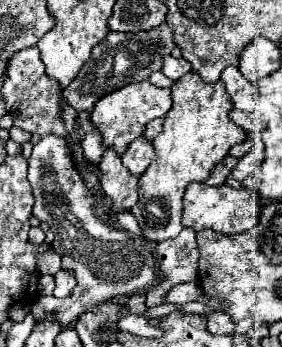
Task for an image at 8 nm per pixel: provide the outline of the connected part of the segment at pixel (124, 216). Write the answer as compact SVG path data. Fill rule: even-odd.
M119 211L115 217L117 217L117 223L121 225L121 229L129 231L135 237L141 237L141 229L137 227L137 221L135 221L135 217L129 211Z

